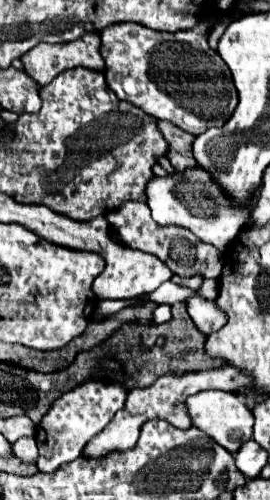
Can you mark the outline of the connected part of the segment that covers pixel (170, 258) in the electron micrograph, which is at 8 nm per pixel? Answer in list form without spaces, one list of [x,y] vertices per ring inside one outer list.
[[[126,201],[118,209],[106,213],[106,219],[108,219],[110,231],[122,245],[156,255],[160,261],[164,261],[172,269],[172,273],[180,277],[204,275],[202,269],[222,269],[222,253],[218,249],[200,241],[196,235],[192,235],[188,229],[180,225],[158,225],[150,217],[150,209],[146,203]]]

